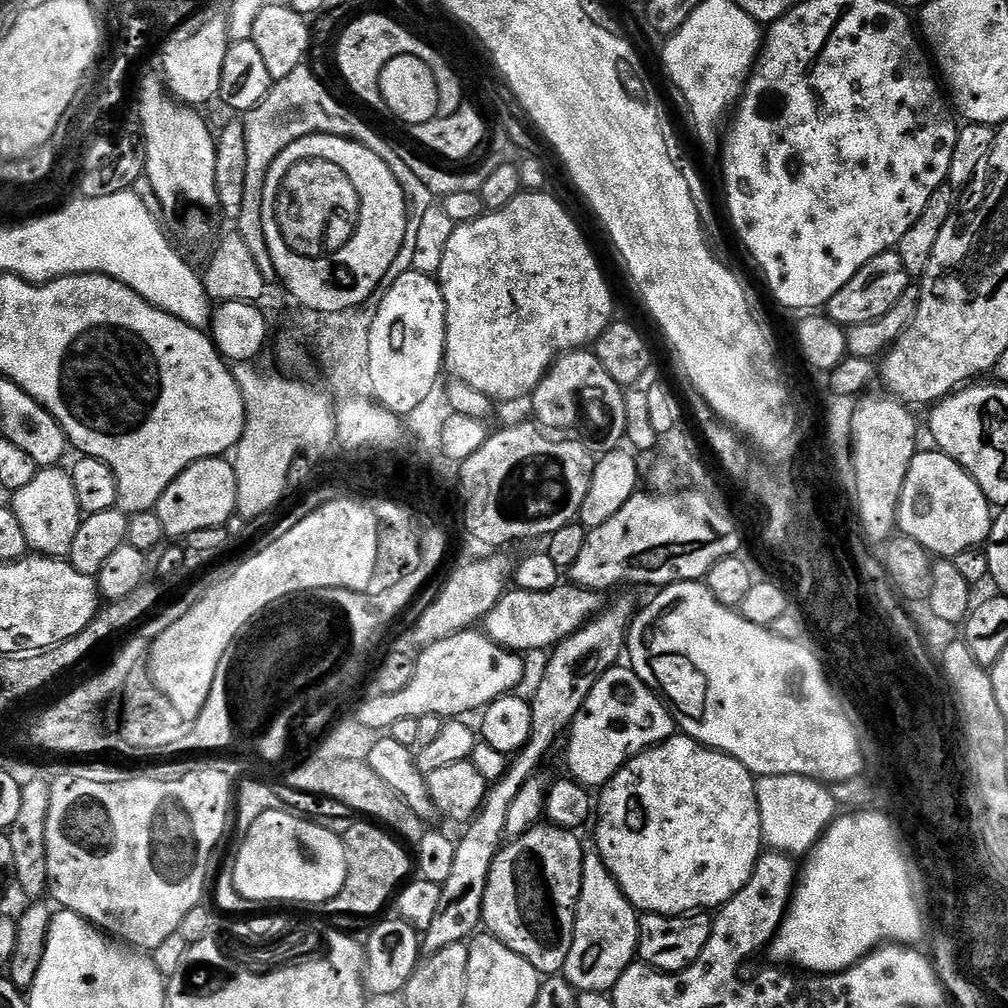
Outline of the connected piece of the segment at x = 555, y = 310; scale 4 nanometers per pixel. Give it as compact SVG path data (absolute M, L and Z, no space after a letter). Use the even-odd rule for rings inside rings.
M524 190L520 195L515 196L505 208L500 208L496 212L485 211L483 216L480 216L477 220L470 221L468 223L457 223L454 234L450 234L450 242L446 242L446 254L442 254L442 266L438 273L438 283L442 290L442 298L446 302L446 346L444 347L444 367L447 375L453 380L461 380L466 383L467 386L473 387L474 390L480 391L483 395L489 397L493 402L499 402L499 400L516 400L519 396L527 397L529 394L535 392L536 388L542 382L542 378L551 368L552 363L555 362L557 356L563 356L565 352L573 350L584 350L589 347L600 335L607 330L609 324L614 319L614 313L612 313L612 292L608 289L608 280L604 277L604 272L600 269L600 264L596 261L596 256L592 253L590 245L584 241L584 236L580 233L578 225L572 221L572 216L555 200L552 196L547 196L547 191L544 190Z

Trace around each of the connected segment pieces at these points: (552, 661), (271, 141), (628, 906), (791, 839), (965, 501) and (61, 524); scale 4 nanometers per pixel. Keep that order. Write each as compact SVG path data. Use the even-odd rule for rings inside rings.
M620 596L612 605L605 607L597 616L592 617L584 627L579 628L570 638L551 649L548 665L536 684L536 693L530 696L532 706L532 733L520 751L511 757L506 774L489 787L484 805L473 820L467 821L464 837L456 840L454 866L450 869L450 878L440 885L441 902L428 929L422 932L422 948L431 954L448 946L463 944L481 927L484 915L484 895L486 882L490 878L490 866L499 854L506 837L506 814L518 798L518 790L526 786L528 780L537 775L544 755L553 746L556 739L571 725L580 713L590 690L611 668L621 663L626 652L628 630L638 611L628 596Z
M307 63L299 64L294 68L293 73L286 74L285 78L275 81L267 98L245 113L242 120L246 140L246 179L243 186L242 208L234 224L250 249L254 262L262 274L263 282L266 284L275 284L279 279L269 247L266 246L268 233L262 228L264 216L261 210L266 174L278 154L302 137L328 135L354 139L367 149L373 150L383 160L388 160L390 156L387 142L326 92L308 67Z
M598 854L585 855L582 866L582 890L576 899L576 921L574 934L570 942L570 954L566 958L563 977L572 983L577 993L602 992L611 993L612 987L622 978L622 974L637 959L636 943L640 933L640 916L634 907L622 894L618 882L610 874L610 870L602 862Z
M761 776L756 782L763 843L793 858L807 857L838 815L831 789L805 776Z
M917 451L916 457L906 470L906 482L902 482L902 494L898 502L896 526L899 535L914 538L914 542L922 545L933 557L954 558L963 552L979 549L987 541L992 529L994 508L984 496L984 491L976 485L974 478L958 461L942 451L931 451Z
M63 467L41 468L34 482L22 486L14 493L10 507L18 514L18 522L26 534L26 542L33 553L53 558L64 558L71 553L74 534L78 534L82 513L78 498L74 498L74 482L71 471Z

